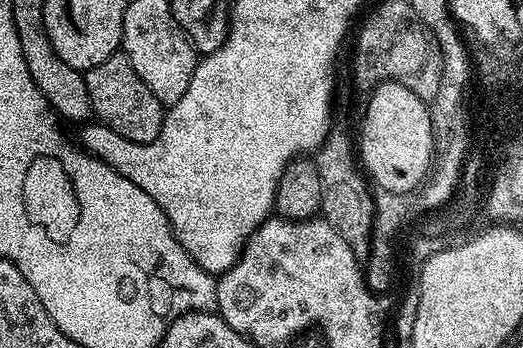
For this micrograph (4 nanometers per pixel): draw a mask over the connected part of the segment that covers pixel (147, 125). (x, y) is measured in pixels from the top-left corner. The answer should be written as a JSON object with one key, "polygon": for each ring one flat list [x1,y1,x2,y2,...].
{"polygon":[[126,55,110,56,100,62,100,66,92,66,84,75,91,113,101,123,137,144,147,144,157,138,162,129,164,106,158,101,156,94,152,94,152,90,144,86,140,74,132,70,132,62,128,62]]}

